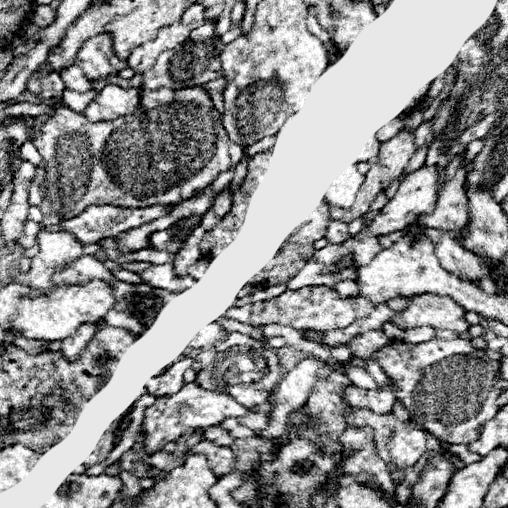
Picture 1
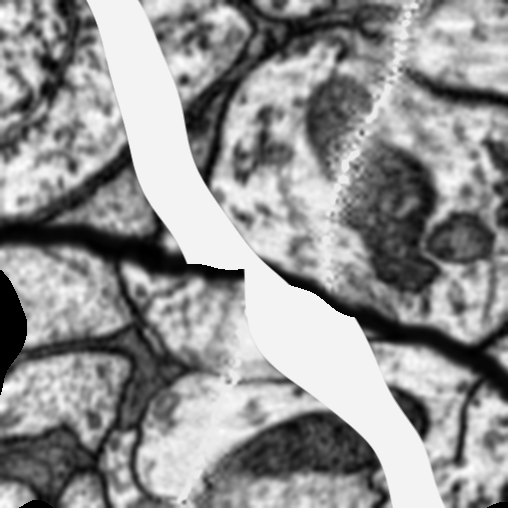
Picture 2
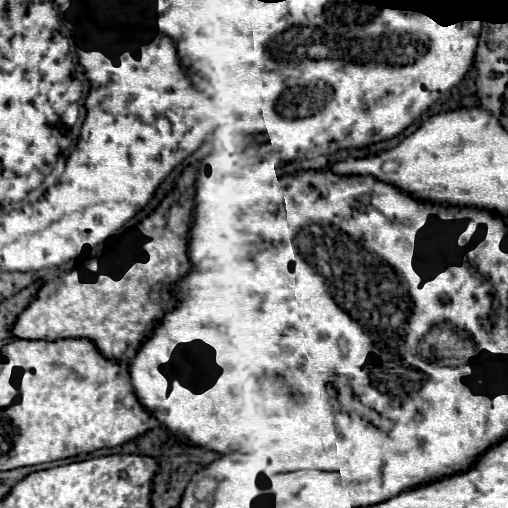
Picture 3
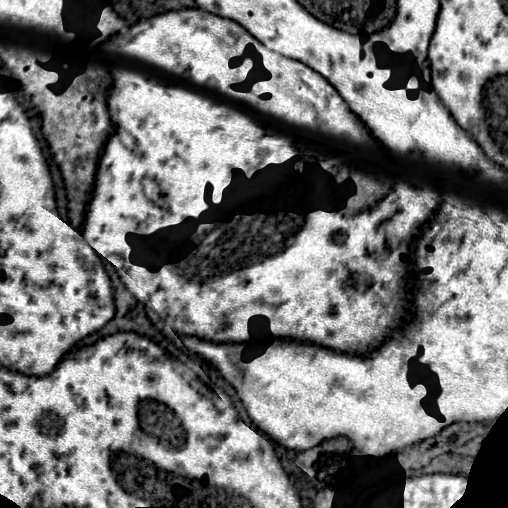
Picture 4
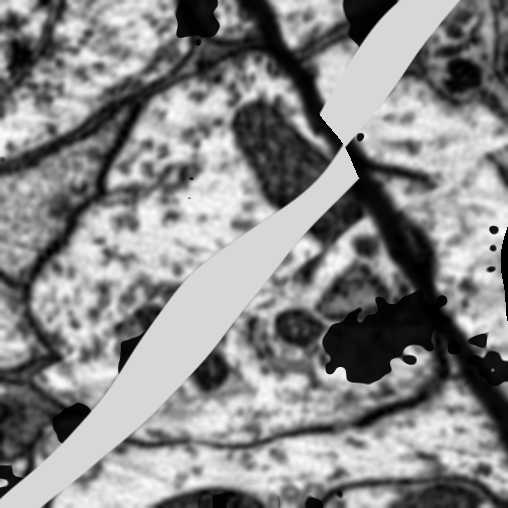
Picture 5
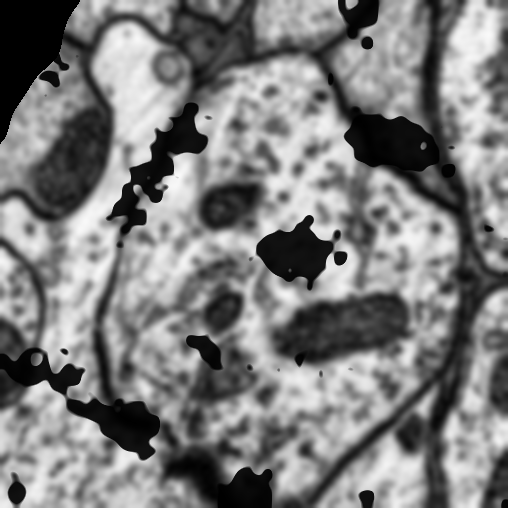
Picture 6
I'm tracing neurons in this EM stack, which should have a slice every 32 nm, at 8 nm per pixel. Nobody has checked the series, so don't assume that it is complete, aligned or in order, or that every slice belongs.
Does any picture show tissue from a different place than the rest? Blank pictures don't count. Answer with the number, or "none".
1

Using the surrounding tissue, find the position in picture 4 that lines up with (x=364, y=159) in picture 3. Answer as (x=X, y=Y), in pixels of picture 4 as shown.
(x=208, y=356)

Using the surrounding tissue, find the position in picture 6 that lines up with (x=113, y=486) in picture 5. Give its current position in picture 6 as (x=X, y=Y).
(x=141, y=87)

